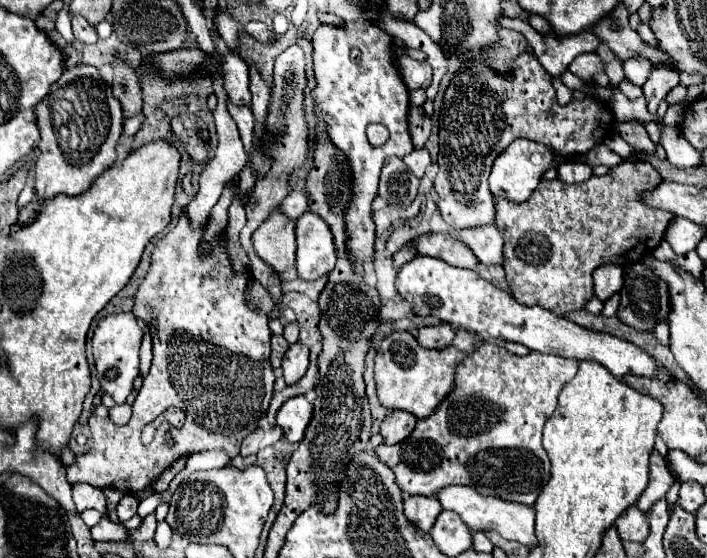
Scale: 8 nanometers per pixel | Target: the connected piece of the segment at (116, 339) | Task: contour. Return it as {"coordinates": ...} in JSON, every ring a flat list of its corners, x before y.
{"coordinates":[[133,312,105,316,97,322,97,328,93,332,91,344,93,344,93,358,95,358,99,384,101,384,101,390,107,392,117,404,123,404,127,400,133,380,139,374,141,338,143,338,143,328,139,328]]}

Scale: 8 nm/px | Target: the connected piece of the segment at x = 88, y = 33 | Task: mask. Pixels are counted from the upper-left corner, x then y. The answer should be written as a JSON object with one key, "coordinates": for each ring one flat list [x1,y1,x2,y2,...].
{"coordinates":[[73,16,73,34,79,42,97,42,97,32,95,28,83,18,83,16]]}

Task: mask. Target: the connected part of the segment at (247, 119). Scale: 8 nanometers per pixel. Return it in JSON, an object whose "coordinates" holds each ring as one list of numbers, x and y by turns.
{"coordinates":[[227,102,227,110,231,114,231,118,235,120,237,128,239,128,239,134,241,134,241,140,243,140,243,146,247,156,251,152,251,144,253,144,253,126,255,126,255,118,253,118,253,112,249,106,235,106,231,102]]}

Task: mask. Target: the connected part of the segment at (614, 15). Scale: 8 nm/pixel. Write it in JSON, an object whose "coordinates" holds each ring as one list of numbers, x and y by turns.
{"coordinates":[[619,4,609,16,605,16,597,26,593,26,593,32,617,54,621,60,637,58,637,56,647,56,647,60,657,66,657,64,673,64,665,52,659,48,649,46,647,42,641,40,641,36,629,28,629,12,623,4]]}

